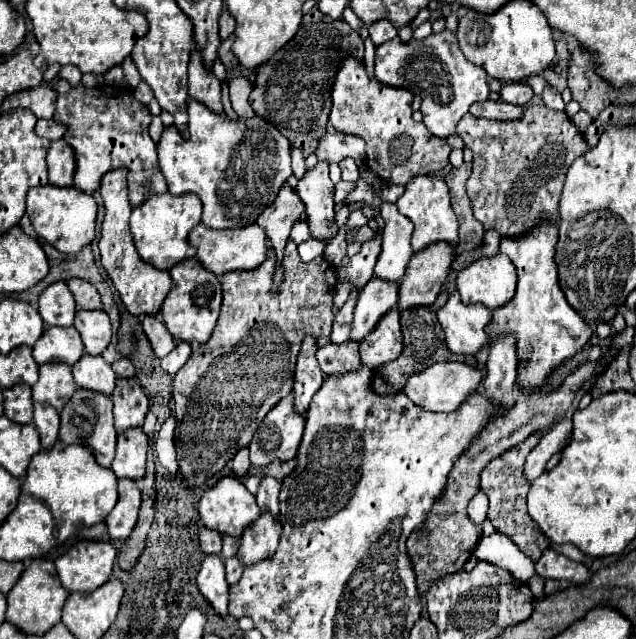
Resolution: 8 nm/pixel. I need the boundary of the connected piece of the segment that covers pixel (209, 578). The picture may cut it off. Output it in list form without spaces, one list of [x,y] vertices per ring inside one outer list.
[[[204,556],[196,582],[198,582],[198,590],[214,606],[214,610],[220,616],[226,616],[228,614],[228,582],[224,576],[224,558]]]

